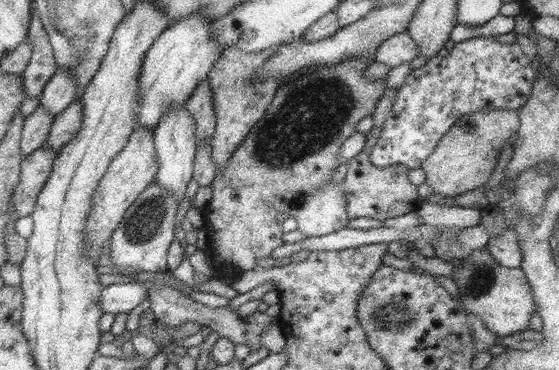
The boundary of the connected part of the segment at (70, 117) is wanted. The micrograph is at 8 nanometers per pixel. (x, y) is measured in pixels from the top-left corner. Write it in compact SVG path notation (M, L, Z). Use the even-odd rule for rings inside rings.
M81 99L73 100L64 111L54 117L48 132L49 135L44 141L51 147L53 153L58 153L62 145L65 145L79 132L82 127L82 107Z

